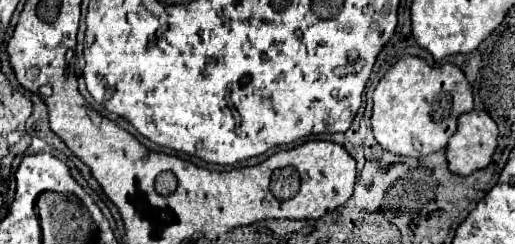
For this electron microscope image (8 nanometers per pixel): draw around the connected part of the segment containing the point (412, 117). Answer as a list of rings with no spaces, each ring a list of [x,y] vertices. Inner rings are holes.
[[[404,56],[374,90],[372,132],[376,142],[398,156],[422,158],[446,148],[458,116],[472,110],[472,90],[464,72],[452,64],[432,68],[418,56]]]

